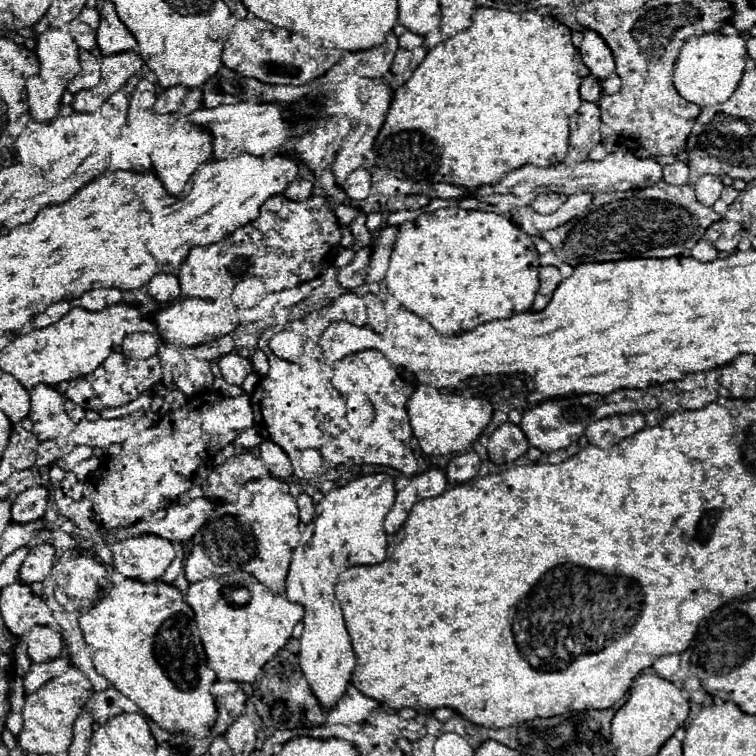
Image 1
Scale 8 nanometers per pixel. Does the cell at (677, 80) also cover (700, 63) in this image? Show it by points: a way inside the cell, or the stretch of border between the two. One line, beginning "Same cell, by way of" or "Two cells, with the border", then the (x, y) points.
Same cell, by way of (688, 71)

